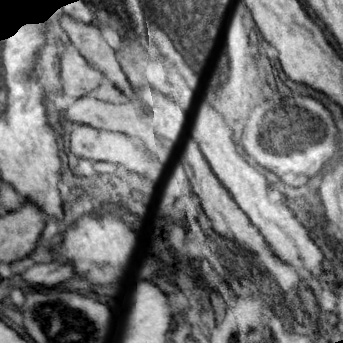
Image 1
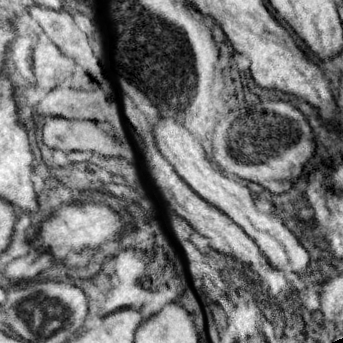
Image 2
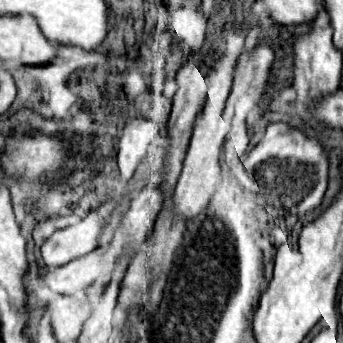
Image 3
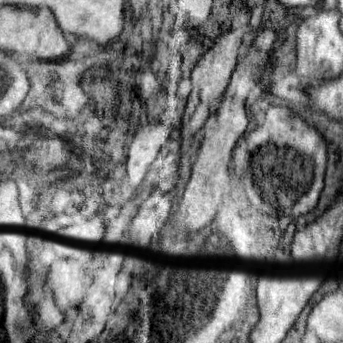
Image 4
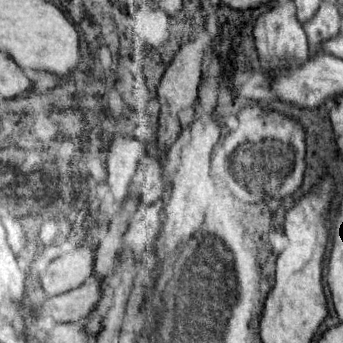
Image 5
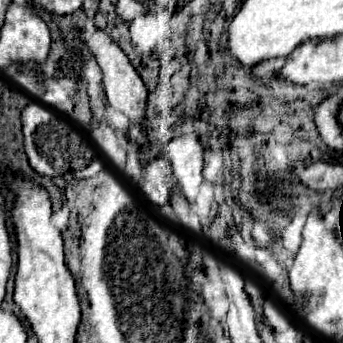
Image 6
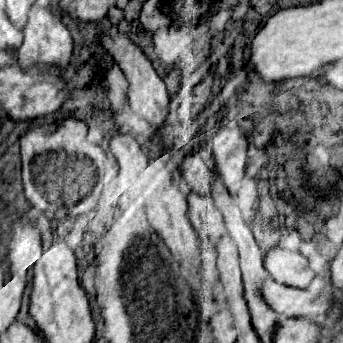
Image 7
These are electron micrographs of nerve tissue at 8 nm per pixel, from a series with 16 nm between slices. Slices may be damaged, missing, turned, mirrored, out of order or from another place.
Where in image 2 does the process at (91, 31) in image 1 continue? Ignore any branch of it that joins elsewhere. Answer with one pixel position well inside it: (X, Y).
(58, 26)

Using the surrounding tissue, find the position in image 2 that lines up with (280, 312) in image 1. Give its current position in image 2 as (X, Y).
(271, 317)

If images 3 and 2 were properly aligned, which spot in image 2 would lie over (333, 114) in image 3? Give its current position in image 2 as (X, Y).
(341, 176)

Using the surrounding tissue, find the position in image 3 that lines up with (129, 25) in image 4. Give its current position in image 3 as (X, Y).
(111, 30)

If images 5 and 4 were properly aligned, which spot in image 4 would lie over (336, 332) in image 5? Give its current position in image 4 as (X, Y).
(331, 298)

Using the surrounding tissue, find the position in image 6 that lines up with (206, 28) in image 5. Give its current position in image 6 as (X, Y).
(95, 33)

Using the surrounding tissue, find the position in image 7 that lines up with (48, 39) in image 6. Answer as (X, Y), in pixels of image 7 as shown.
(71, 46)

